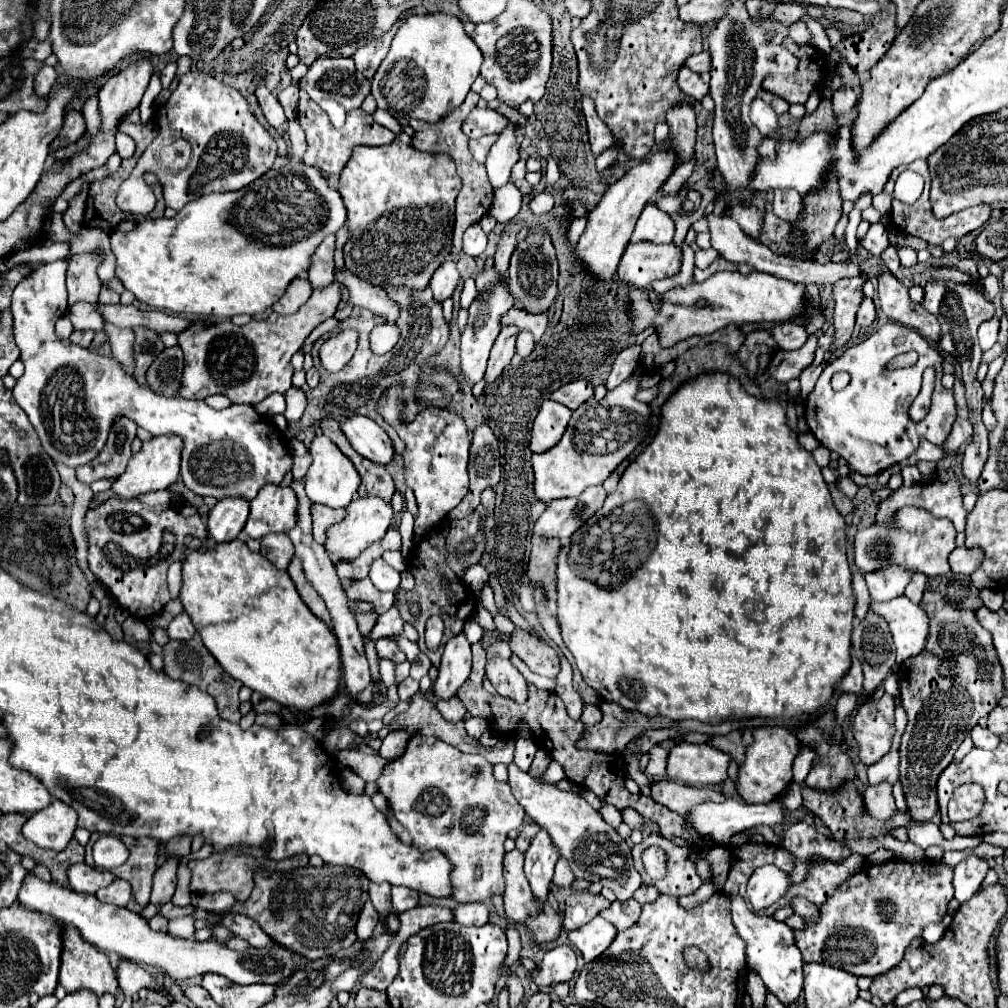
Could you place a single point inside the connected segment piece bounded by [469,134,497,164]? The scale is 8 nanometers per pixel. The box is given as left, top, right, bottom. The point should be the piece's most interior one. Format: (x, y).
(479, 148)

